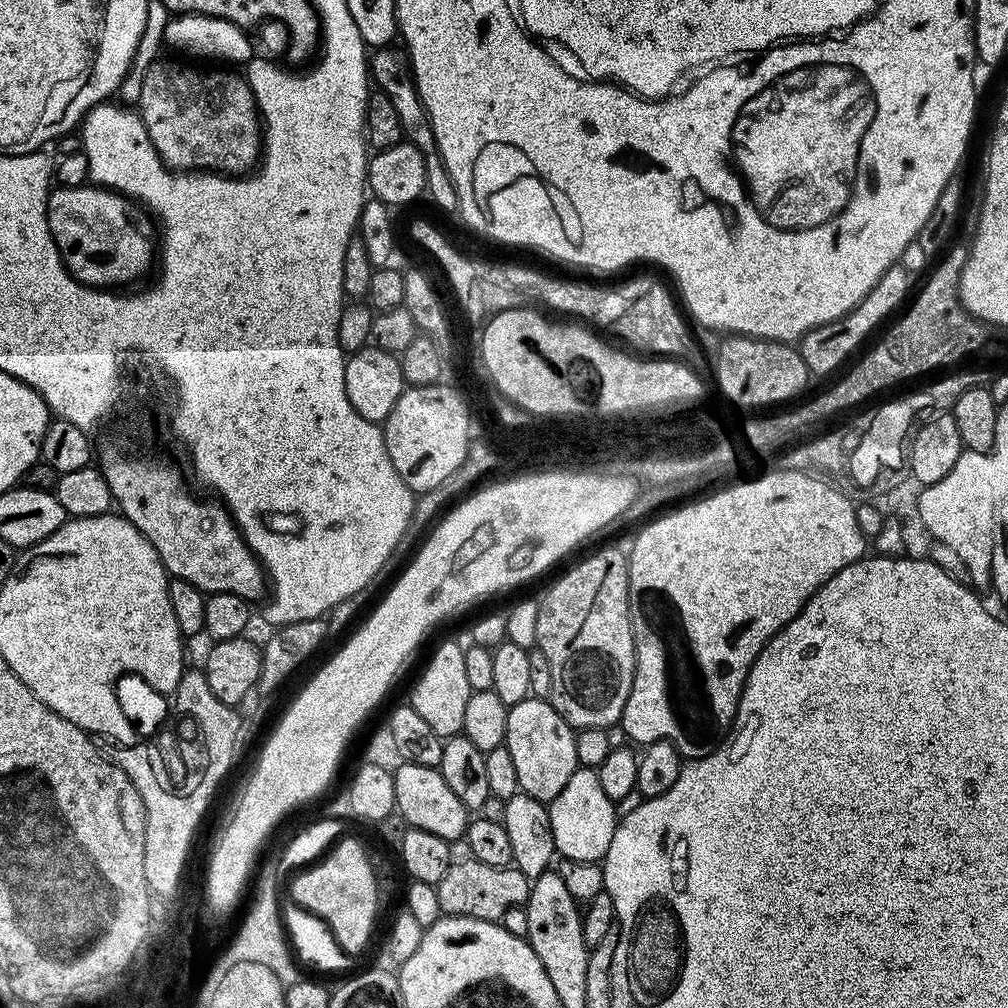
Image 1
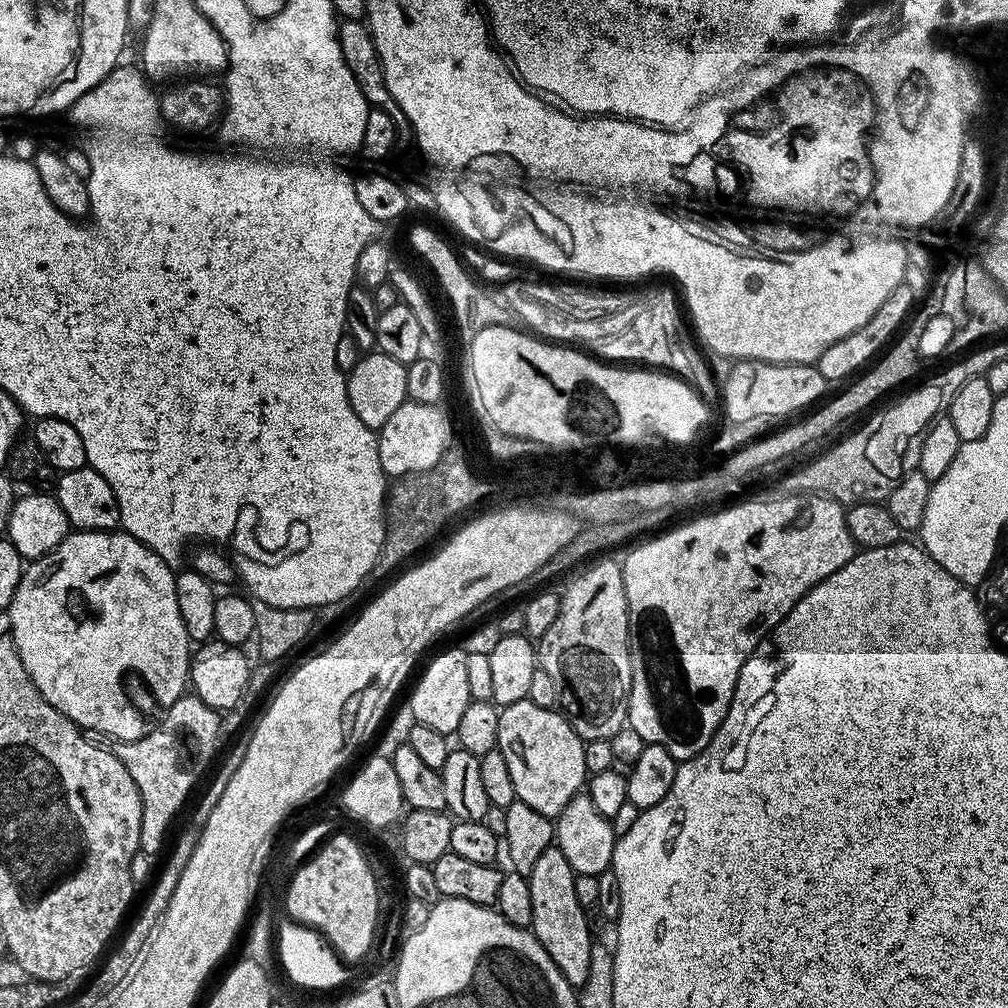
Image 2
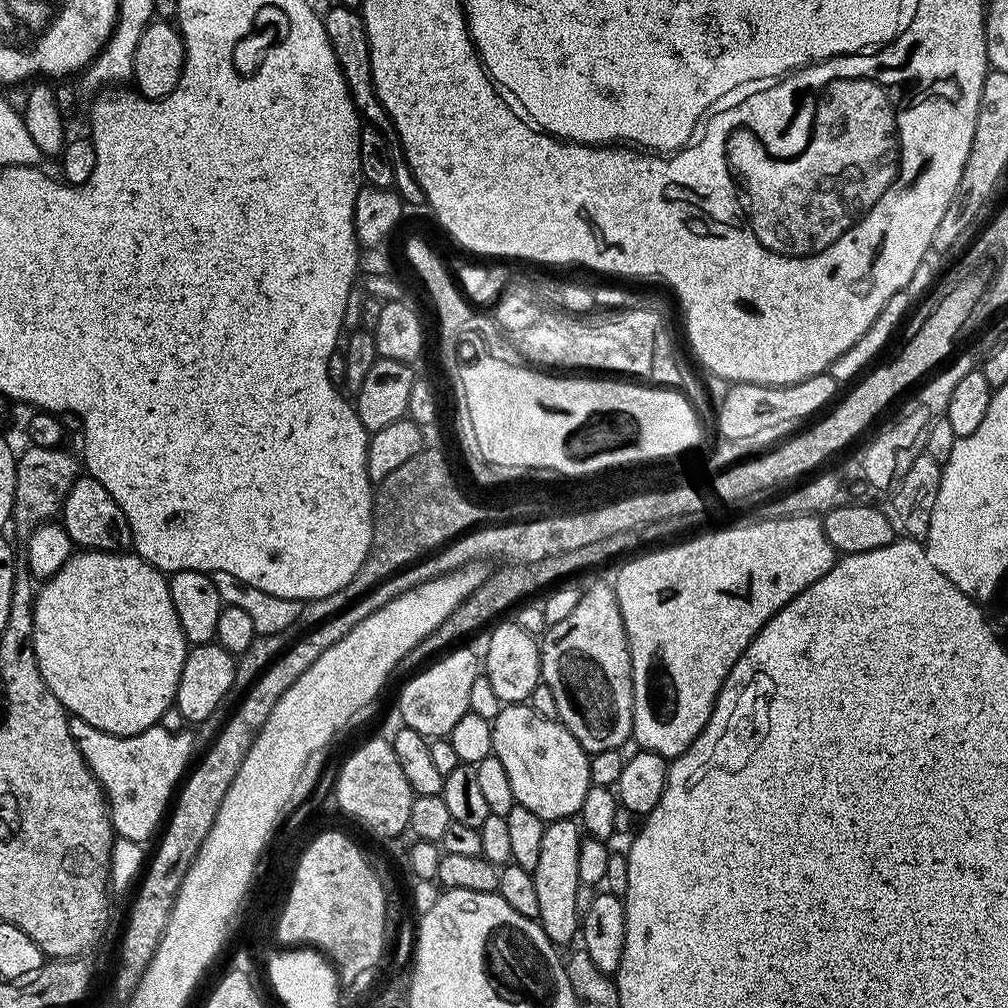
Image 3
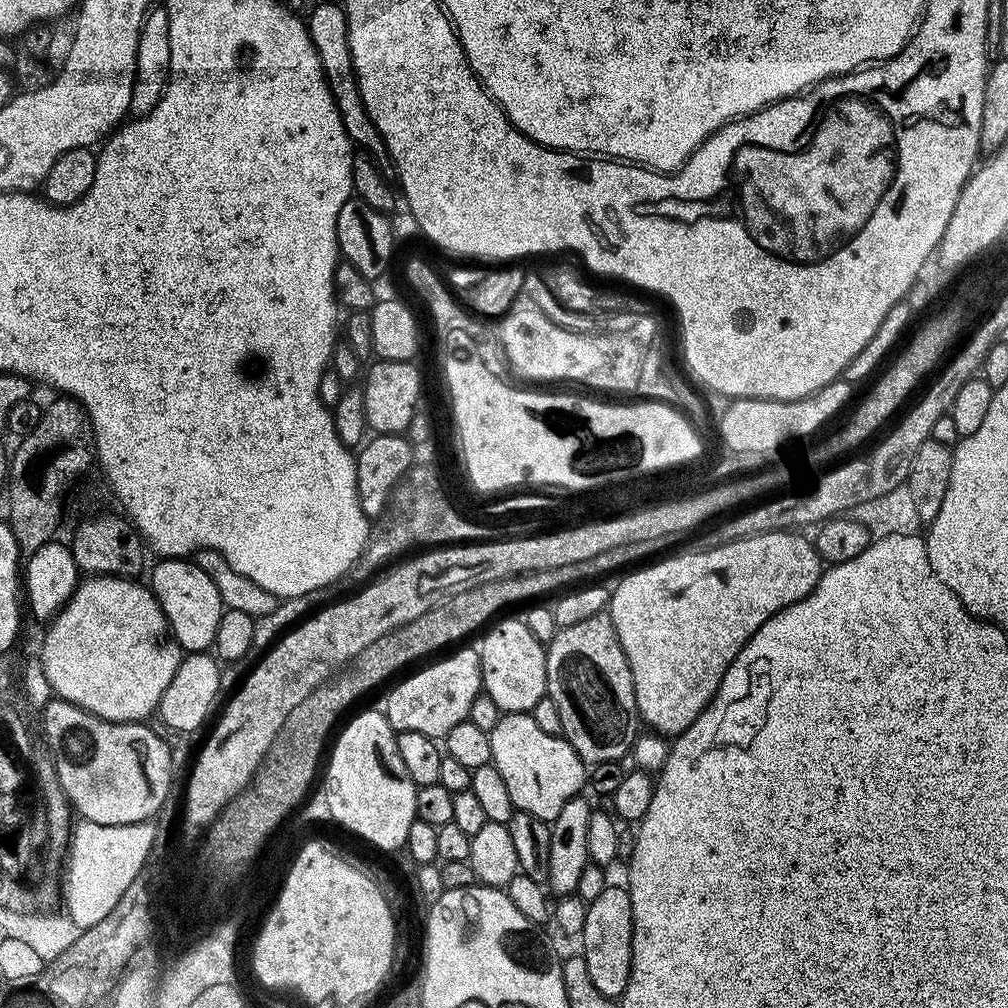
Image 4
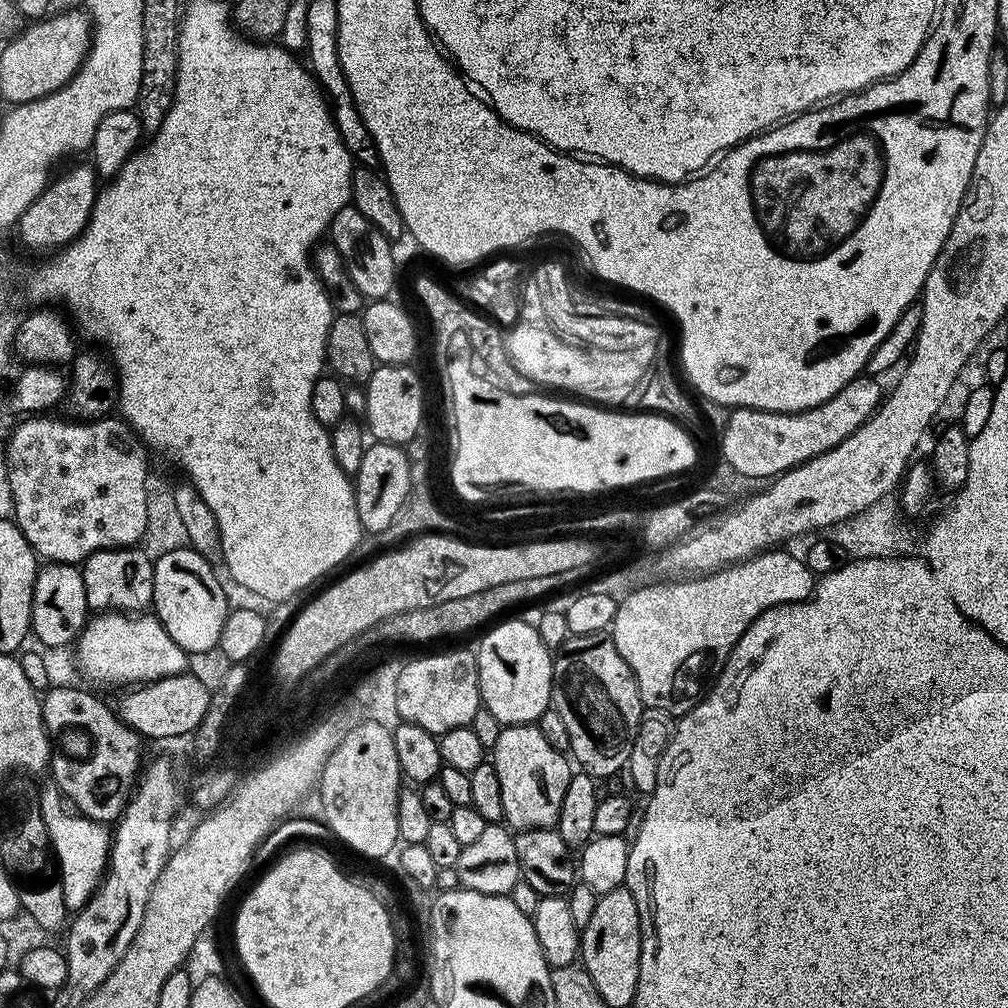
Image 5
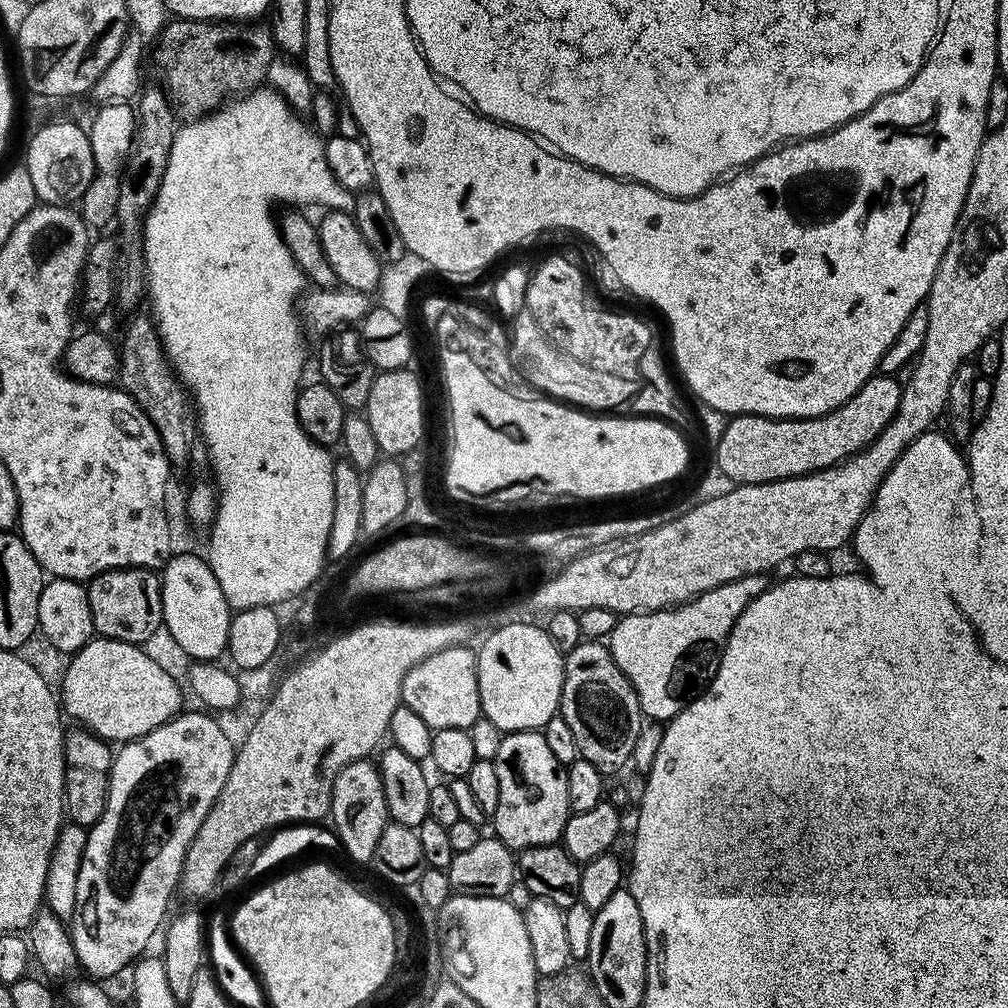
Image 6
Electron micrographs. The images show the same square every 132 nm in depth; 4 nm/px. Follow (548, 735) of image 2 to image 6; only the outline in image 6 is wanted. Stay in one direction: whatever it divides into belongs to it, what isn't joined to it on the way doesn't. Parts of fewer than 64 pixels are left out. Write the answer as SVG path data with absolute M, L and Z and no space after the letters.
M533 730L531 732L509 732L502 738L502 746L498 746L498 754L495 758L496 769L498 770L498 810L490 817L490 824L493 824L494 835L497 840L501 840L507 848L513 850L523 850L533 848L534 846L546 846L547 844L557 843L563 837L564 827L570 815L568 807L568 795L566 794L566 778L568 777L565 765L558 762L558 758L554 758L554 754L550 750L550 746L546 746L546 738L543 731Z

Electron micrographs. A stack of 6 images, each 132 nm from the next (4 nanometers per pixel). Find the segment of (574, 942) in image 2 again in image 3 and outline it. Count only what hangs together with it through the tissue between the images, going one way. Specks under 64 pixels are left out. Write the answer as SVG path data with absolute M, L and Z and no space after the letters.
M575 819L553 820L545 823L542 847L538 853L538 866L531 872L534 891L538 893L538 914L542 930L557 946L568 944L581 931L582 914L578 910L578 850L582 828Z

